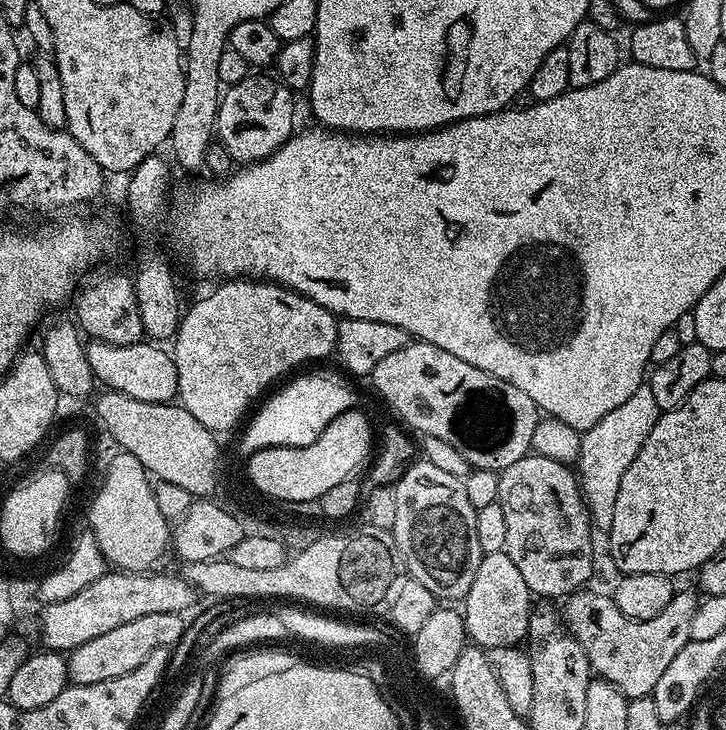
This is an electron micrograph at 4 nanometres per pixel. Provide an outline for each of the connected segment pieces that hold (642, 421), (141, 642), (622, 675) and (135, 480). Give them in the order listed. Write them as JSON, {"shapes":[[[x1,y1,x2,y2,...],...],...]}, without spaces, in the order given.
{"shapes":[[[642,386,634,390,634,394,630,394,622,406,610,410,610,414,605,414,581,435,580,455,574,461,574,468,588,506,588,515,601,533,607,534,610,522,614,522,614,498,618,498,622,474,626,474,626,466,630,466,638,450,642,450,642,442,646,442,650,430,654,430,661,411,658,402,654,402,654,390]],[[179,612,146,614,143,618,134,618,134,622,126,622,126,626,118,626,106,634,98,634,98,638,90,638,90,642,82,642,82,646,72,649,66,656,69,681,73,684,89,684,130,674,130,670,142,666,142,662,146,662,146,658,154,654,154,650,171,649,172,644,181,643,186,629,184,619]],[[588,591,573,592,567,597,566,627,582,646,589,668,599,679,609,680,629,700,651,697,654,686,658,686,658,678,662,678,678,650,692,639,690,626,694,622,697,593,677,591,670,606,666,606,658,618,631,620,618,610,611,595]],[[121,450,99,482,100,489,88,508,87,527,94,534,100,553,113,569,153,571,159,565,156,563,170,552,170,521,162,518,162,510,158,510,149,472,134,454]]]}

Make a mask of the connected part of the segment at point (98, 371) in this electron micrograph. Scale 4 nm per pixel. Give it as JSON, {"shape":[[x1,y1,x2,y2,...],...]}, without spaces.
{"shape":[[92,342,87,345,90,369,95,379,105,389,130,394,138,402,158,402,170,404,178,396,178,370,167,347,156,342,138,344,101,344]]}

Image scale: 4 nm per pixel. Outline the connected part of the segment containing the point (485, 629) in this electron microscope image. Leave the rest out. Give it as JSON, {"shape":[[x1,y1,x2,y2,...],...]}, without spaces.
{"shape":[[483,553,474,582,470,582,470,590,462,601,462,615,469,641,485,650,517,647,527,637,533,607,533,594,526,586,518,566,510,562,506,553]]}

